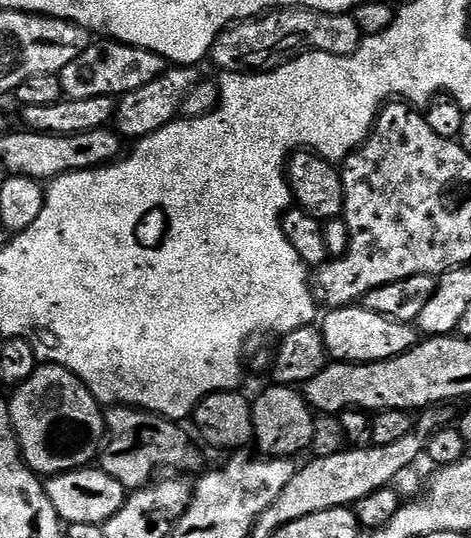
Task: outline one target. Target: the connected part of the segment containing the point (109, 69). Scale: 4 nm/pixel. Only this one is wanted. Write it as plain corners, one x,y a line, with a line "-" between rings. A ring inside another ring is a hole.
99,39
87,46
73,63
67,64
58,79
63,88
66,100
93,99
94,97
115,97
129,91
137,91
137,87
145,87
145,83
153,83
162,73
166,73
169,63
161,55
148,49
126,45
120,41

